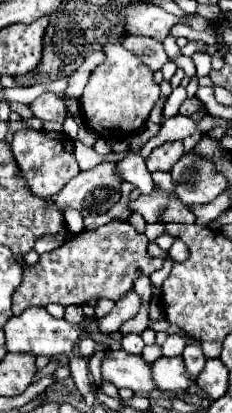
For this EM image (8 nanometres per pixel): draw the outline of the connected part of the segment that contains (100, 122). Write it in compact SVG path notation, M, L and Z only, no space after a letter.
M111 38L105 46L105 62L99 64L81 96L81 114L85 114L83 122L87 128L97 132L99 136L115 136L115 134L133 134L141 126L145 126L149 112L159 100L159 84L153 80L153 72L139 56L123 48L121 38Z

